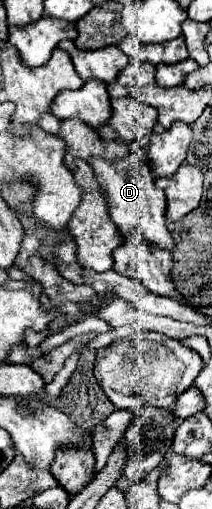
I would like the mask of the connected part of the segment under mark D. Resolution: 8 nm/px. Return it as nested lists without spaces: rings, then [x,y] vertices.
[[[129,153],[127,159],[121,159],[119,163],[107,163],[105,159],[89,159],[89,165],[95,171],[95,177],[109,205],[109,215],[117,225],[119,233],[131,235],[135,229],[139,229],[147,245],[173,253],[175,241],[165,225],[165,195],[155,187],[149,163],[137,153]]]

